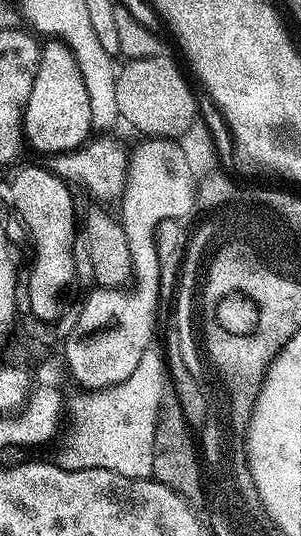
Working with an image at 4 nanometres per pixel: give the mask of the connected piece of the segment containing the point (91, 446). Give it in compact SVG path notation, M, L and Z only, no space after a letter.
M157 346L148 347L144 354L140 354L140 363L128 378L124 378L124 382L84 394L75 402L74 426L60 457L63 468L103 468L137 480L153 477L154 439L159 413L164 408L162 384L154 380L154 372L163 377L168 372L167 361L162 361L162 352Z

